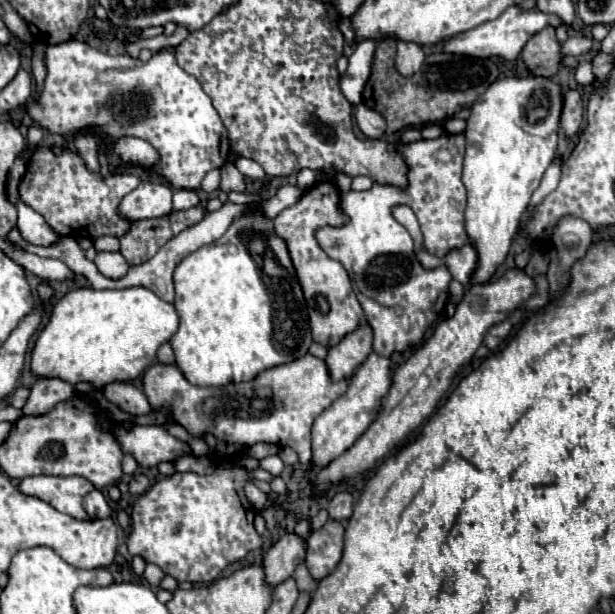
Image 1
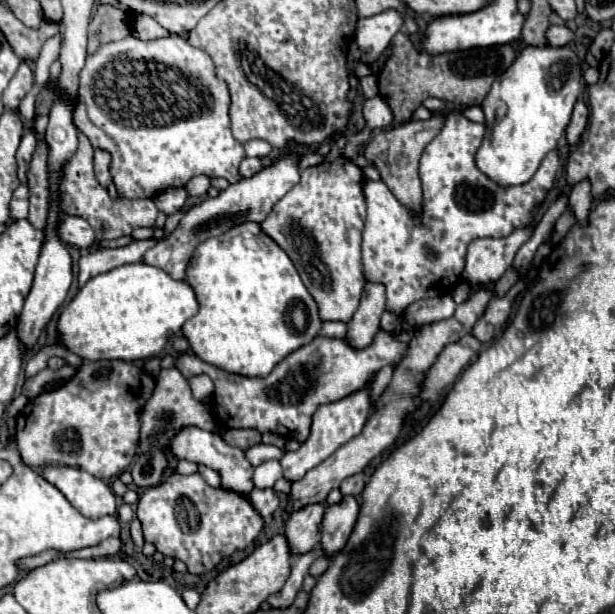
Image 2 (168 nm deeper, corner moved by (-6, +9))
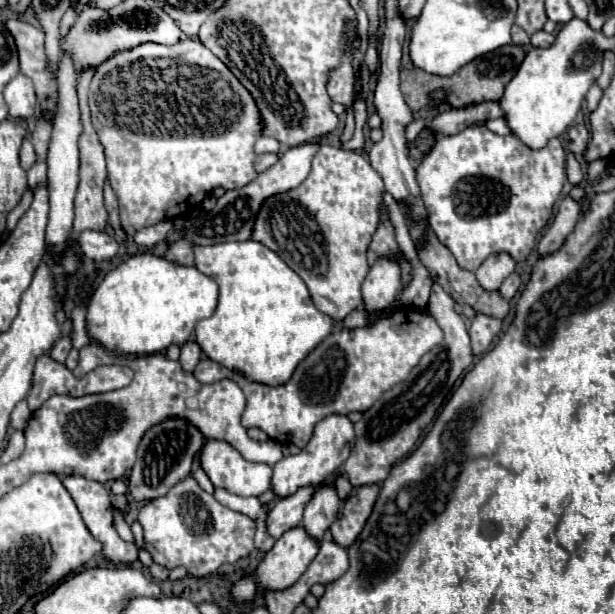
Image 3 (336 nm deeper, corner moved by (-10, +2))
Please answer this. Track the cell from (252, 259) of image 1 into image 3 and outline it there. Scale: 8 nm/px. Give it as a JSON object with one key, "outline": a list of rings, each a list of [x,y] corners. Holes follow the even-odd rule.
{"outline":[[[256,240],[226,242],[214,246],[198,246],[194,250],[196,268],[218,284],[218,306],[210,318],[196,324],[196,342],[214,362],[244,374],[252,382],[280,386],[288,382],[292,370],[332,332],[334,320],[318,312],[310,300],[304,280],[270,248]]]}

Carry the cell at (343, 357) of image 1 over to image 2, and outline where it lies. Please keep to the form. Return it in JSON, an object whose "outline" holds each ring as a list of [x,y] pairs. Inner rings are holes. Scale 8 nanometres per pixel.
{"outline":[[[366,281],[360,307],[348,321],[346,339],[354,347],[366,347],[372,343],[374,335],[380,331],[380,315],[386,309],[386,289],[382,283]]]}

